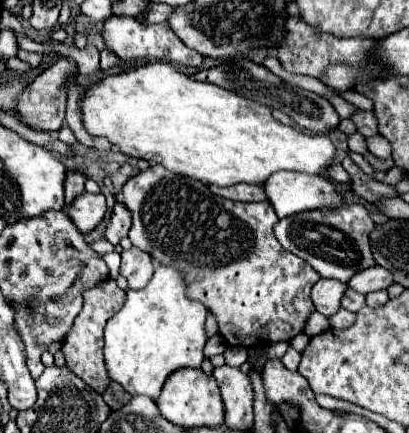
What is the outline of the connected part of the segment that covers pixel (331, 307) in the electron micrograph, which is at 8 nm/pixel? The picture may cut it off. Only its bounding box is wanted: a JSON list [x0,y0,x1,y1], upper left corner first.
[312,279,348,317]

